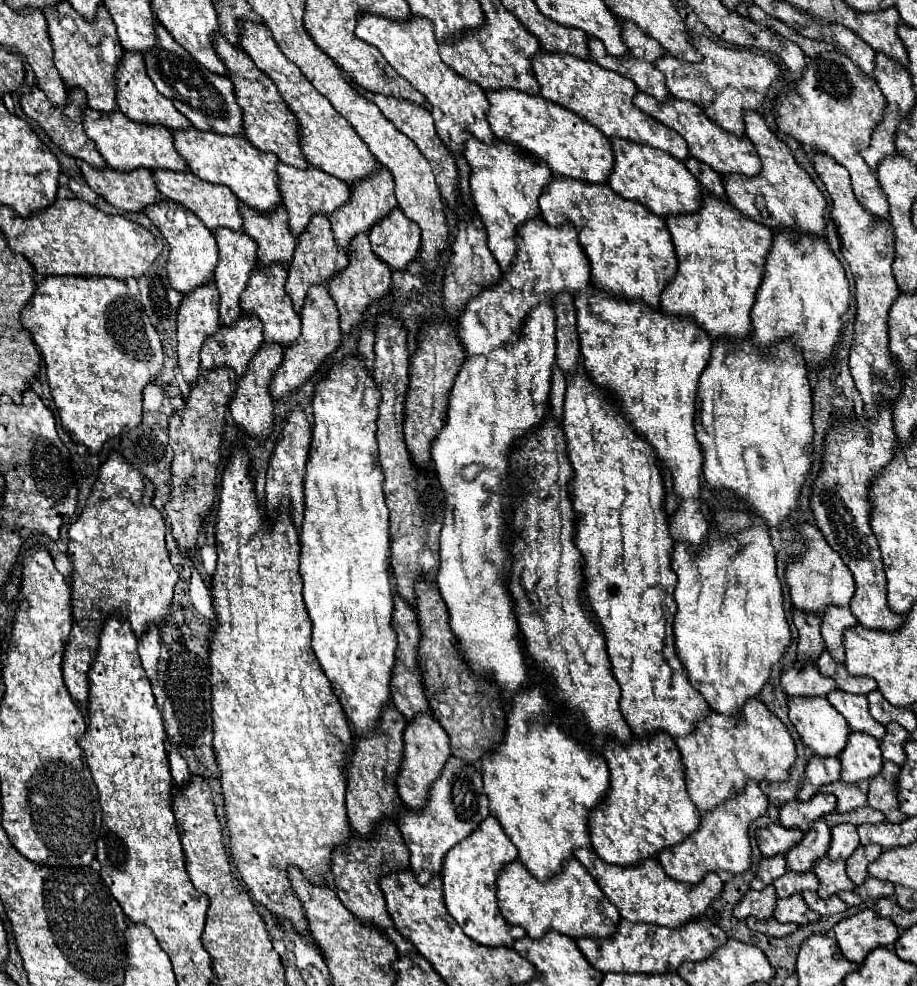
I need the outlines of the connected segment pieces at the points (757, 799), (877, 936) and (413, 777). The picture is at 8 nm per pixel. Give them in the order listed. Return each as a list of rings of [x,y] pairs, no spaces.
[[[746,782],[744,792],[736,794],[734,798],[724,800],[710,812],[702,812],[700,826],[690,834],[690,838],[684,838],[684,842],[668,846],[666,850],[658,852],[658,862],[664,868],[664,872],[678,880],[696,884],[700,878],[708,872],[716,870],[728,870],[732,874],[740,874],[750,868],[750,842],[748,842],[748,826],[752,820],[762,816],[768,808],[766,794],[762,792],[758,782]]]
[[[866,908],[840,920],[834,926],[834,934],[842,954],[860,964],[870,950],[878,946],[892,946],[898,938],[898,928],[890,922],[890,918],[882,918],[874,910]]]
[[[418,714],[412,722],[404,728],[404,758],[400,772],[396,776],[396,790],[402,798],[402,802],[416,810],[426,804],[428,788],[434,778],[438,778],[442,764],[446,764],[446,758],[450,758],[450,742],[444,728],[432,718],[432,714]]]

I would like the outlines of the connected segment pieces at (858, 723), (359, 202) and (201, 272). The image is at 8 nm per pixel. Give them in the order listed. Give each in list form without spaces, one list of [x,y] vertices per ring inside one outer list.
[[[832,690],[826,698],[846,718],[850,730],[866,732],[866,734],[874,736],[876,740],[882,740],[882,734],[886,734],[886,730],[884,730],[884,726],[880,722],[876,722],[870,716],[866,696],[862,696],[862,694],[848,694],[844,690]]]
[[[380,168],[376,172],[372,172],[368,178],[364,180],[356,180],[352,184],[352,192],[350,192],[350,200],[336,208],[330,214],[330,222],[332,222],[332,230],[334,230],[334,238],[338,240],[338,244],[344,246],[344,250],[348,252],[350,240],[354,238],[354,234],[360,232],[368,232],[372,228],[372,224],[376,224],[380,218],[384,218],[392,208],[396,206],[396,198],[394,198],[394,180],[388,168]]]
[[[160,200],[156,204],[150,204],[144,208],[144,214],[154,222],[154,226],[162,232],[162,236],[166,238],[170,246],[166,270],[168,270],[168,278],[172,286],[178,292],[188,294],[190,290],[194,290],[194,286],[208,282],[218,262],[218,250],[216,250],[218,246],[216,246],[214,234],[202,224],[202,220],[196,214],[192,214],[188,208],[184,208],[182,204],[172,200]]]

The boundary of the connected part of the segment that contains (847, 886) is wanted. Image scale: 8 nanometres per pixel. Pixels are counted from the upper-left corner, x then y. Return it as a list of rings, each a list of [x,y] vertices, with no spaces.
[[[820,858],[818,862],[814,862],[814,874],[820,880],[818,894],[822,898],[838,894],[842,890],[856,890],[856,884],[850,882],[850,878],[846,878],[846,868],[842,860],[832,862],[830,858]]]

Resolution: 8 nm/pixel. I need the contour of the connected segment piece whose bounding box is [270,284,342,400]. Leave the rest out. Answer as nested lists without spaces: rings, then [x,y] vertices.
[[[316,284],[308,290],[300,318],[302,318],[302,332],[294,344],[284,348],[282,364],[278,366],[278,370],[274,372],[270,380],[270,394],[274,400],[284,400],[298,386],[302,386],[314,374],[314,370],[326,360],[326,356],[336,350],[340,336],[342,336],[340,324],[338,324],[338,308],[334,300],[330,298],[328,288],[322,284]]]

